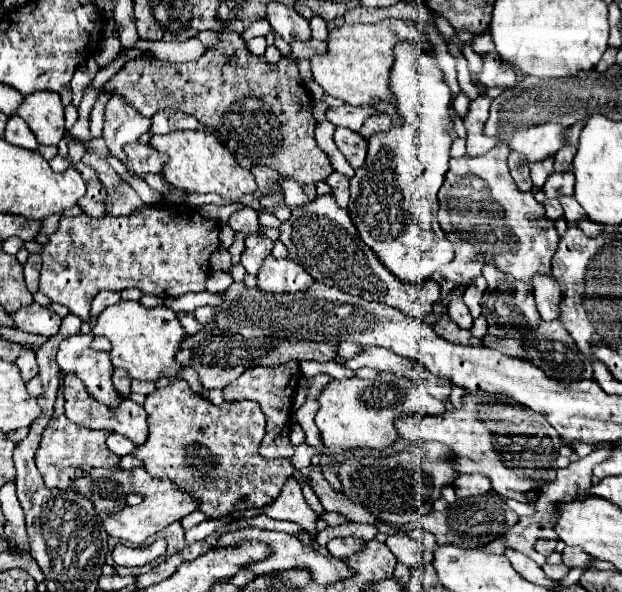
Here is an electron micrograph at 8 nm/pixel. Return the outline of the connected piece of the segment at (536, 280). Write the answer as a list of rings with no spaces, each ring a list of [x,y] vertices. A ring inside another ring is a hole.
[[[536,273],[532,277],[536,307],[546,321],[558,319],[558,303],[560,303],[560,285],[552,275]]]

